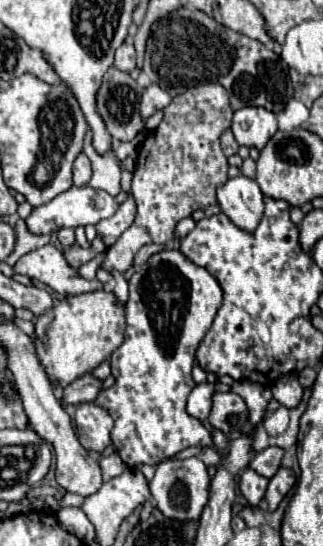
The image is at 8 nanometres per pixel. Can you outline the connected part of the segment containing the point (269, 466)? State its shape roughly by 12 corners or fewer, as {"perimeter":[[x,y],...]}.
{"perimeter":[[266,448],[250,460],[256,474],[272,478],[280,468],[284,450]]}

